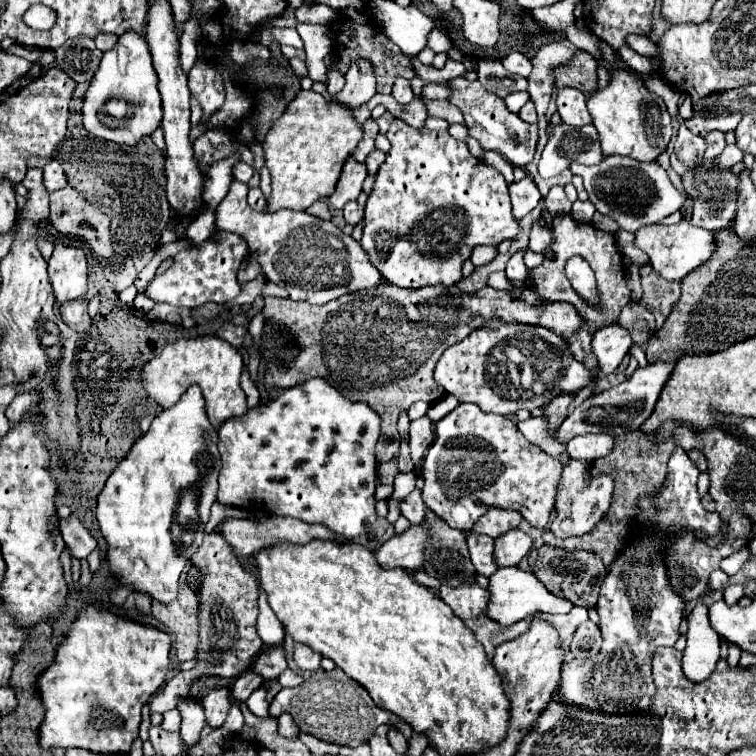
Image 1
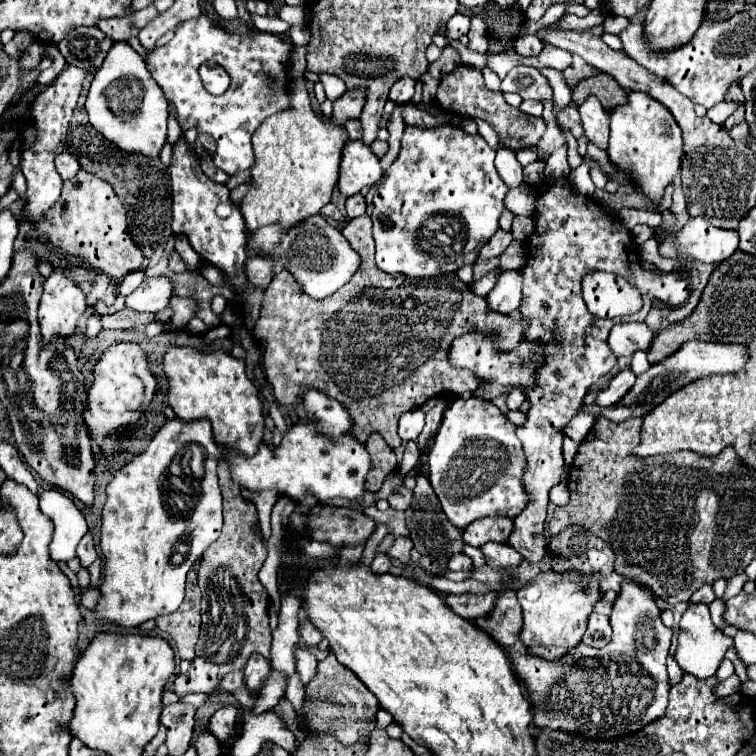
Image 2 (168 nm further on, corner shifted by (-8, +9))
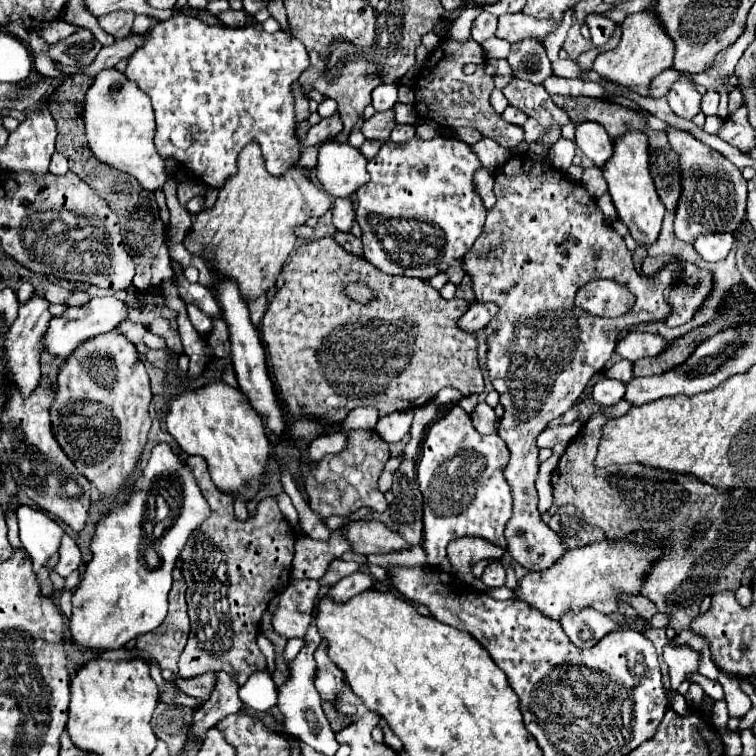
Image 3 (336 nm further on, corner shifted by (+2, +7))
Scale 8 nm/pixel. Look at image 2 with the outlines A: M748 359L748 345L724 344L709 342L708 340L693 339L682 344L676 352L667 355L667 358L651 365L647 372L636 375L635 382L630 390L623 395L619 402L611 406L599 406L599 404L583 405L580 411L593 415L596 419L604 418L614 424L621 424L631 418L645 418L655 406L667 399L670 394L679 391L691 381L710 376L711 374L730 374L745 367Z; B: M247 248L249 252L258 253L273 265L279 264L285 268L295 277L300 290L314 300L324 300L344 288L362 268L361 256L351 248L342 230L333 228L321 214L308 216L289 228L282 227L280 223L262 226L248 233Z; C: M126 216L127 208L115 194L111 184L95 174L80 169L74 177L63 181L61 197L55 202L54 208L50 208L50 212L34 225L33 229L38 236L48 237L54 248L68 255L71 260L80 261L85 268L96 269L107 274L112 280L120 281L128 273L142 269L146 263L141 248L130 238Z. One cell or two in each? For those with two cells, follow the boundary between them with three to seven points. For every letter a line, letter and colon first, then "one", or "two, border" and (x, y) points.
A: one
B: one
C: one

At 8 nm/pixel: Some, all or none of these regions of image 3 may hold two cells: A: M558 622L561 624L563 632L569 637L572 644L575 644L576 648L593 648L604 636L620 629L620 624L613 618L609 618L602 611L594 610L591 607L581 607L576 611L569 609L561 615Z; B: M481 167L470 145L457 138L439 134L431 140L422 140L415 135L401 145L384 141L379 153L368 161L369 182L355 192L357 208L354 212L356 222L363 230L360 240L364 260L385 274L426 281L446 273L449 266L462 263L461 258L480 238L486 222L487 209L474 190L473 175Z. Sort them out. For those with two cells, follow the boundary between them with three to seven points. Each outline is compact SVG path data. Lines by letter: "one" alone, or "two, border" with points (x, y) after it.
A: one
B: one

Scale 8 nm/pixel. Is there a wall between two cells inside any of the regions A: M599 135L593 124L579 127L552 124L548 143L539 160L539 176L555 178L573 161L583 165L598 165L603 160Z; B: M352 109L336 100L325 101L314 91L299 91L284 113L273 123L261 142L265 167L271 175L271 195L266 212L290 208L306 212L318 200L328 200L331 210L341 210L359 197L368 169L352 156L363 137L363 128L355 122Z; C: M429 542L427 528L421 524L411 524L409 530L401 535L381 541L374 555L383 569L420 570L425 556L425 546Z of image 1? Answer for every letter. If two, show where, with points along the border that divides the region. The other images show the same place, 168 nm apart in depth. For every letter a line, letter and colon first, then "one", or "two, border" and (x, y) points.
A: one
B: two, border (351, 156), (342, 164), (335, 188), (328, 198)
C: one

